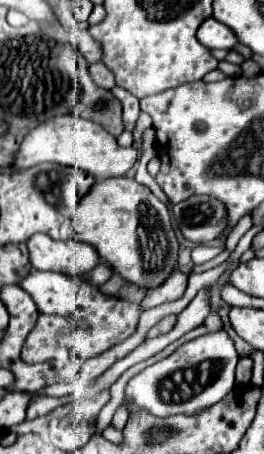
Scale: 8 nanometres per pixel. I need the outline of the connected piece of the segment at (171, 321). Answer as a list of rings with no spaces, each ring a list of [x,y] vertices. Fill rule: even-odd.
[[[167,315],[167,317],[163,317],[163,319],[159,319],[151,329],[149,329],[149,333],[147,333],[147,339],[151,339],[151,337],[157,337],[157,335],[161,335],[161,333],[169,333],[171,329],[173,329],[173,325],[175,325],[175,321],[177,321],[177,315]]]

